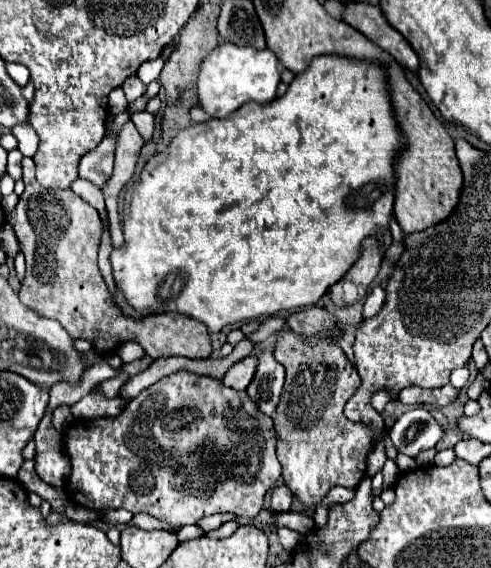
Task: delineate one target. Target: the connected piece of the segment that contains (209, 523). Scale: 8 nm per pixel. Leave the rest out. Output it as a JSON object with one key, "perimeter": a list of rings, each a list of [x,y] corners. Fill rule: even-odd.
{"perimeter":[[[220,513],[220,515],[212,515],[212,517],[206,517],[206,519],[198,521],[198,525],[200,525],[204,531],[212,531],[212,529],[218,529],[222,523],[232,521],[232,519],[236,519],[234,513]]]}

